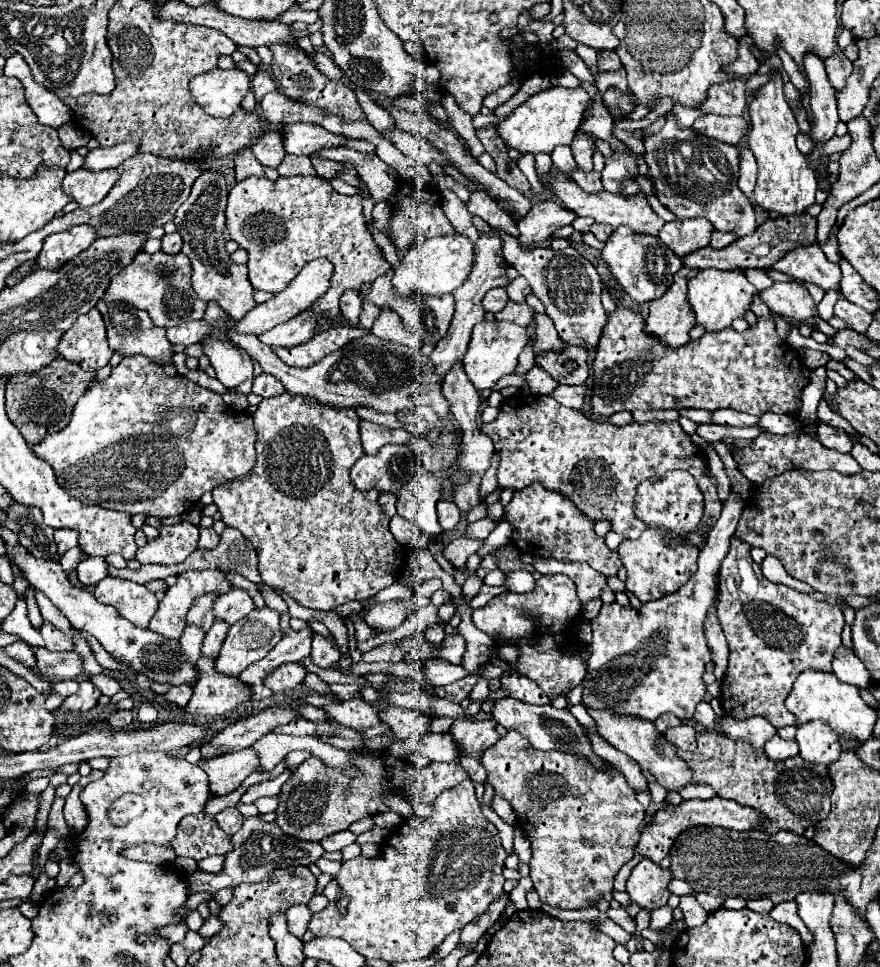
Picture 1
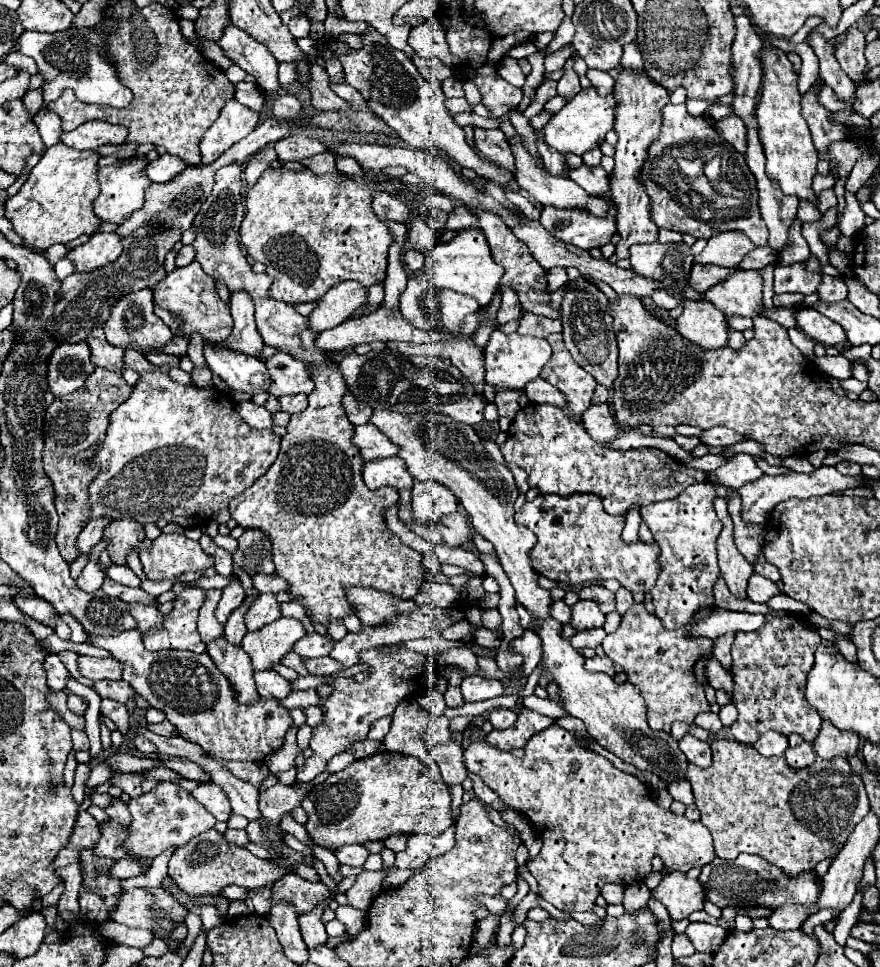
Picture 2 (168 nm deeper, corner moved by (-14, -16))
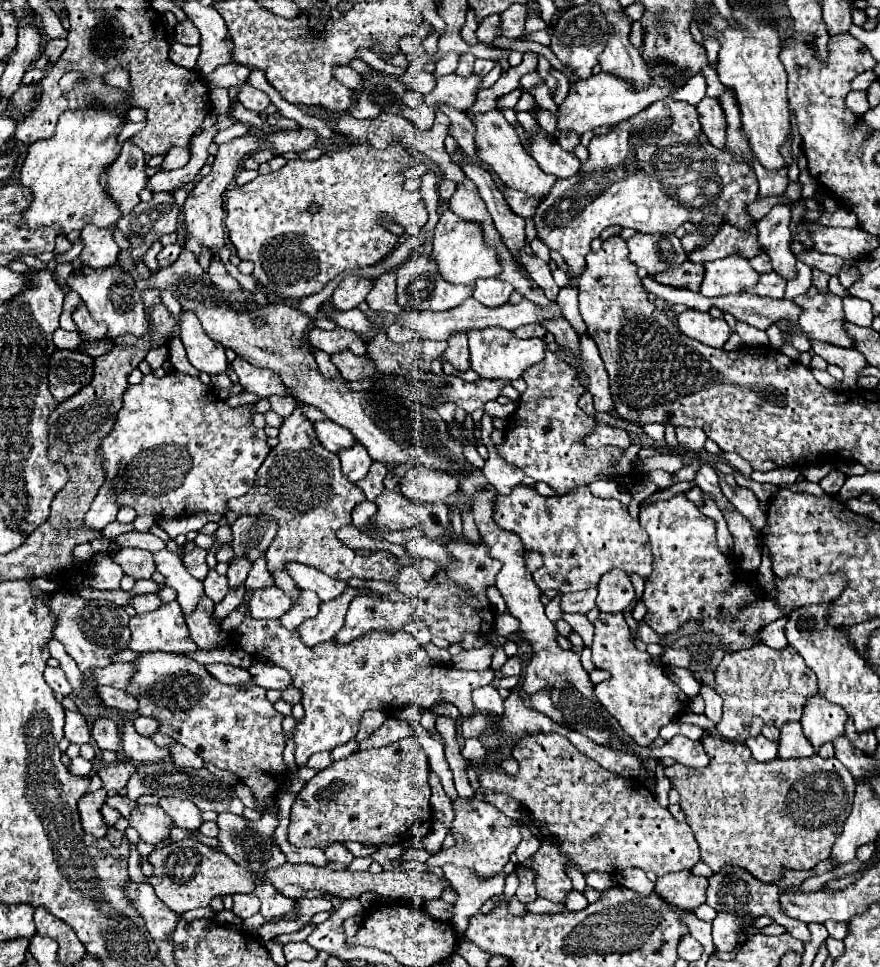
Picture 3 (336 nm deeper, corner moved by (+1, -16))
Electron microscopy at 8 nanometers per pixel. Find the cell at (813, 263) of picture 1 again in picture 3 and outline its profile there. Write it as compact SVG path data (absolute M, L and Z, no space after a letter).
M777 272L761 274L757 286L747 288L747 292L757 294L757 296L769 296L769 298L783 298L785 294L785 284L787 280L783 276L777 276Z

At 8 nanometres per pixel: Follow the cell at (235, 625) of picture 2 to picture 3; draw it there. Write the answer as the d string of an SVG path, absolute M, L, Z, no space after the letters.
M235 558L235 560L229 564L229 572L227 572L229 588L239 588L239 586L245 582L249 570L251 570L251 562L249 562L247 558Z

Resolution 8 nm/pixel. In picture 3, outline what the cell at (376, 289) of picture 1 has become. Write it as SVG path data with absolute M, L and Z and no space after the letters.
M413 254L403 266L399 266L395 270L395 274L397 274L397 302L399 302L399 306L403 306L407 310L417 310L417 308L449 310L449 308L463 304L473 294L473 286L453 286L453 284L447 284L445 280L441 280L431 256Z

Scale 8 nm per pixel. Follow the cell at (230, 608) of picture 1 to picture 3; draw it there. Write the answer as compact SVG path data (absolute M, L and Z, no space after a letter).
M271 586L253 592L253 598L249 602L249 612L253 618L279 618L291 606L293 606L291 598L277 586Z

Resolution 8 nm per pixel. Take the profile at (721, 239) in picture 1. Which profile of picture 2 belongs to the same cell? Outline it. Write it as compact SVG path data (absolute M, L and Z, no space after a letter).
M762 246L762 248L756 248L752 250L742 262L740 262L740 268L742 270L762 270L766 268L768 264L776 264L778 262L778 254L768 248L768 246Z

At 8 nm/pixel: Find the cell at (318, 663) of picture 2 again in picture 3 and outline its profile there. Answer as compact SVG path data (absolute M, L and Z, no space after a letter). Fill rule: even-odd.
M247 614L233 638L247 654L271 660L285 668L293 676L293 686L301 691L305 716L293 732L295 760L299 768L303 768L313 754L333 750L353 740L363 712L373 708L395 710L407 704L429 708L439 700L447 700L453 702L463 716L471 716L475 712L471 692L479 686L487 686L495 678L491 670L469 672L437 664L407 630L393 634L371 632L351 644L337 644L331 640L307 648L299 634L283 628L279 620L253 620ZM297 654L301 656L297 658ZM301 732L305 736L301 736Z

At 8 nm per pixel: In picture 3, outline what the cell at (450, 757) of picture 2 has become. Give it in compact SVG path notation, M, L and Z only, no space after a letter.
M429 772L429 786L431 786L431 806L433 806L433 816L441 822L447 824L447 828L451 826L453 822L453 806L451 806L451 800L449 796L445 794L443 786L441 786L441 780L435 772Z

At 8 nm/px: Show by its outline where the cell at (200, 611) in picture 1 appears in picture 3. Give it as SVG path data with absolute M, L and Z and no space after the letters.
M209 570L209 574L207 574L203 586L205 586L205 594L207 594L207 598L211 598L215 604L221 602L221 600L227 596L227 592L229 592L227 578L221 576L221 574L217 574L215 570Z

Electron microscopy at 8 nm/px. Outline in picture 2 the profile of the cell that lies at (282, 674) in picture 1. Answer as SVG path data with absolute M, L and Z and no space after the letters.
M254 670L254 680L256 680L256 690L260 692L262 698L284 700L292 692L290 680L282 678L274 670Z

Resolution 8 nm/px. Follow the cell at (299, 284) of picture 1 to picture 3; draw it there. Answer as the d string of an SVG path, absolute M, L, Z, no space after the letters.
M347 276L335 288L335 292L331 296L331 306L335 310L357 308L357 304L361 304L365 300L365 296L369 294L371 288L373 288L373 282L371 280L359 278L359 276Z

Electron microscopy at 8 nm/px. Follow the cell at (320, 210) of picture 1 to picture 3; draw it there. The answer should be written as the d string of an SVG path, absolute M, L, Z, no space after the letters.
M363 140L347 148L325 152L319 160L289 160L283 168L259 174L249 184L235 186L227 192L225 226L229 230L229 240L241 260L251 260L255 264L253 278L265 292L277 294L283 300L301 300L317 294L345 270L375 266L387 252L395 250L397 236L377 222L379 216L389 216L403 228L423 228L427 224L427 208L421 194L403 190L405 178L401 172L413 164L417 164L417 160L411 150L401 146L377 150Z

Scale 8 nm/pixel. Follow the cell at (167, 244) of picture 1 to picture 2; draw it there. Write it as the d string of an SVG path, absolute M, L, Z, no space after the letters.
M182 246L176 256L176 266L188 266L194 262L194 246Z

